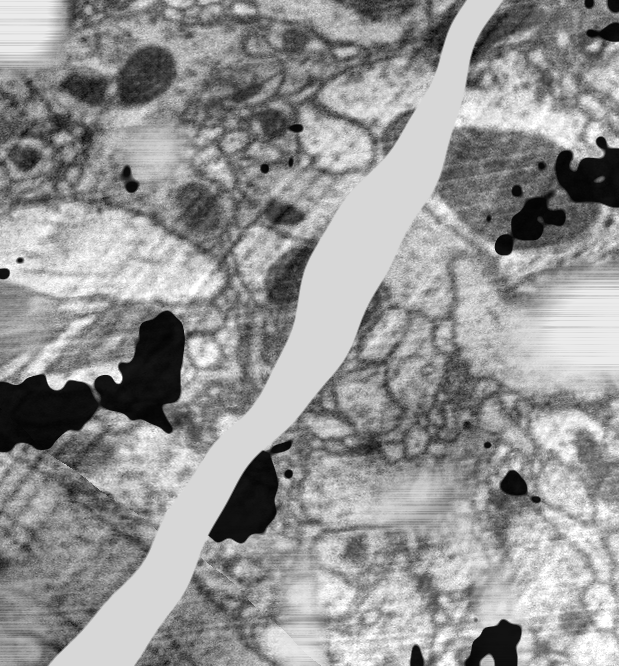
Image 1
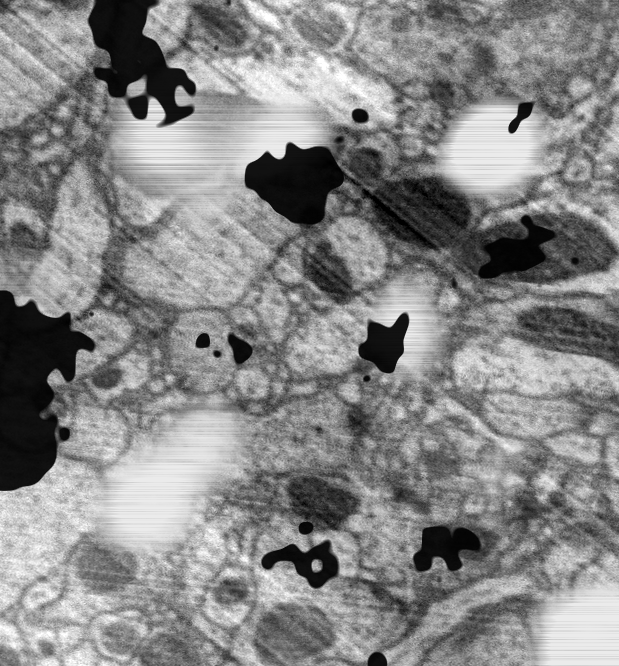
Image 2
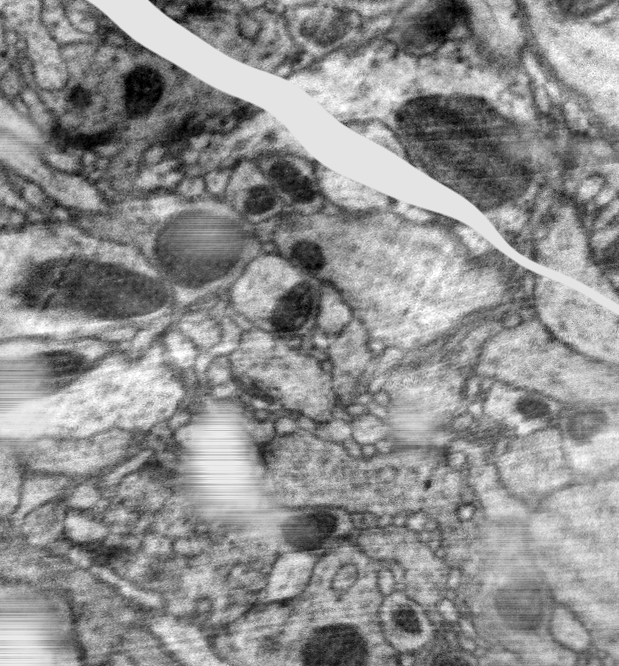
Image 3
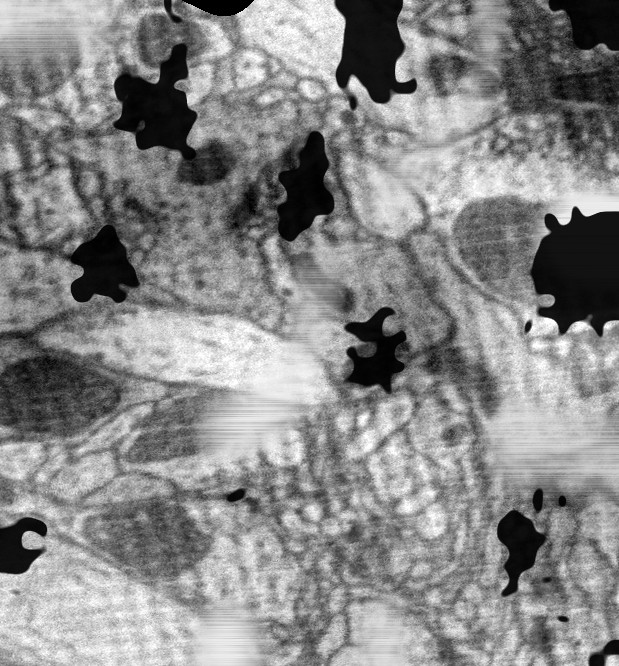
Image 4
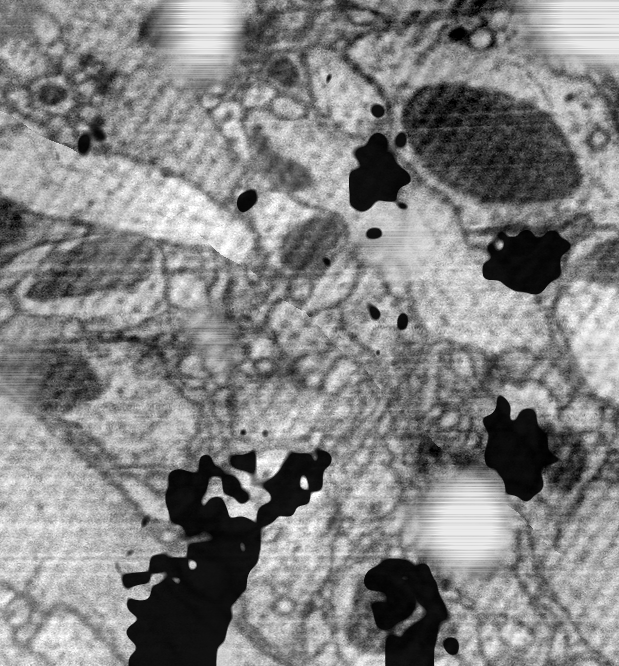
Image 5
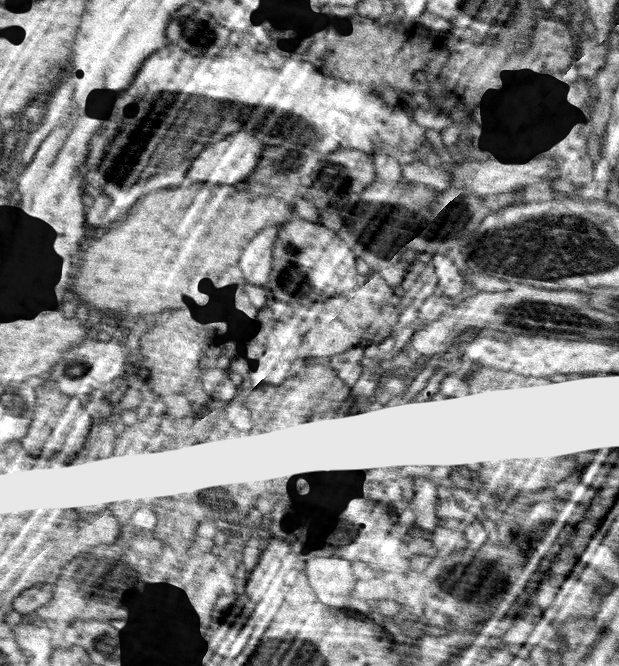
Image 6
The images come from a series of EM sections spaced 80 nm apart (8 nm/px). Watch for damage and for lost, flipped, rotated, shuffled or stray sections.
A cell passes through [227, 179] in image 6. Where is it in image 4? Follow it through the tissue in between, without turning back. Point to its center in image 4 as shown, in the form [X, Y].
[383, 207]

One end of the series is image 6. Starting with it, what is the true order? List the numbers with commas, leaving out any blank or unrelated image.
6, 2, 3, 1, 5, 4

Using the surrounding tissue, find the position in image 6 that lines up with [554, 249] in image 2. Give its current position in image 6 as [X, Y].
[554, 250]

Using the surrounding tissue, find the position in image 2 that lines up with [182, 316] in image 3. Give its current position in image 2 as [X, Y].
[439, 278]

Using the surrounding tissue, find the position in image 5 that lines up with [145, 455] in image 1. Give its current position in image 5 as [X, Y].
[111, 385]

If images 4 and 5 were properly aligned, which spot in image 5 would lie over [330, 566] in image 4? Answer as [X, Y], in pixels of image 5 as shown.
[229, 418]

